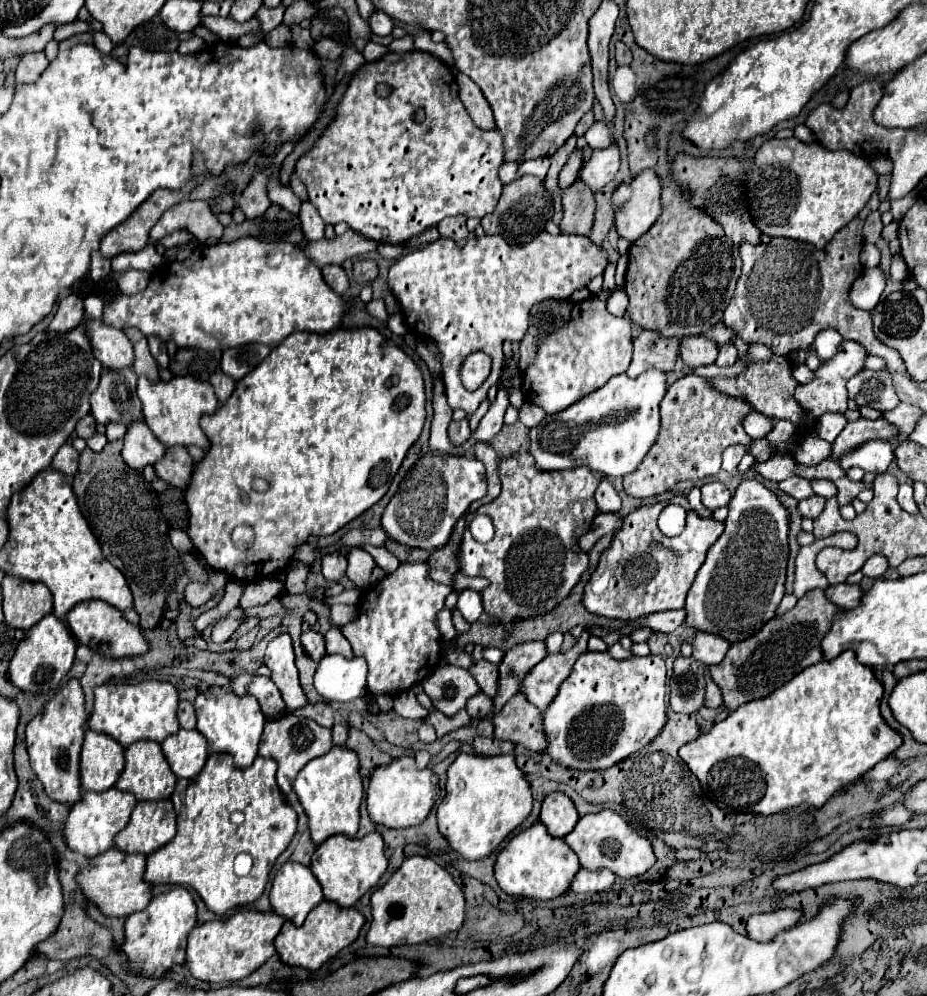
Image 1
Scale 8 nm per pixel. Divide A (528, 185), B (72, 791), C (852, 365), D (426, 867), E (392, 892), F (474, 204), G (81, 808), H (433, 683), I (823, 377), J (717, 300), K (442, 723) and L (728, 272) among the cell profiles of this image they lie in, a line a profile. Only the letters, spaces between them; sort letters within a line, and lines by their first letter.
A
B
C I
D E
F
G
H
J L
K

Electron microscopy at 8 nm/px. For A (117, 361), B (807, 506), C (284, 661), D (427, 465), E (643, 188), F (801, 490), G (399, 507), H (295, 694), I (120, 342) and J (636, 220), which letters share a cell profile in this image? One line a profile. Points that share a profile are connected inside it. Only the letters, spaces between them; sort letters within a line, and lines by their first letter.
A I
B
C H
D G
E J
F

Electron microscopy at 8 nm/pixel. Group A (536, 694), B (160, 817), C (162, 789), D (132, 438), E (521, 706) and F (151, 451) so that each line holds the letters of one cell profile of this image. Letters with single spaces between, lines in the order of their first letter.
A
B
C
D F
E

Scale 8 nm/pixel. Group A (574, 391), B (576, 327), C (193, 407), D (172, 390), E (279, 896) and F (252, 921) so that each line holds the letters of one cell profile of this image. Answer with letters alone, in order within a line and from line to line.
A B
C D
E
F

